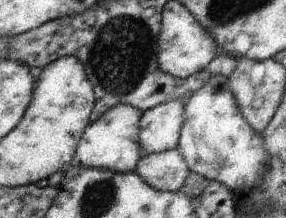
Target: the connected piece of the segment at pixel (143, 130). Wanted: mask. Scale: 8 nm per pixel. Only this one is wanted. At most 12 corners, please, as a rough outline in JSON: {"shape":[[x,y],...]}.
{"shape":[[181,101],[145,111],[140,156],[176,149]]}

